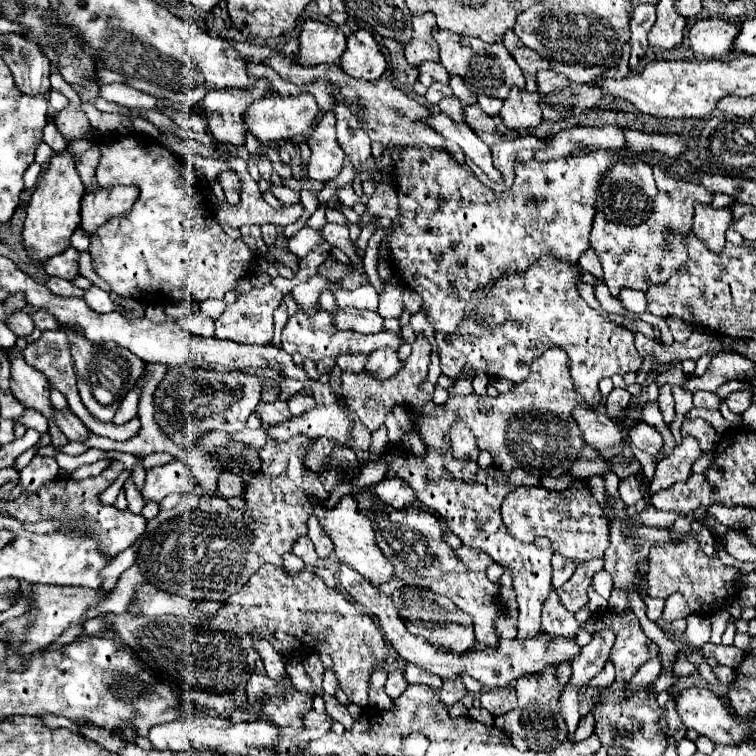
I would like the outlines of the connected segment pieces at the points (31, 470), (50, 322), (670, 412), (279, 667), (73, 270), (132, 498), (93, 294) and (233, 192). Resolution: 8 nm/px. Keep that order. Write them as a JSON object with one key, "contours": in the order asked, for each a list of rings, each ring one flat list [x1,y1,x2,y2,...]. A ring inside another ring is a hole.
{"contours":[[[34,456,32,462,20,472,20,480,16,486,18,494,36,494,46,482,58,476,58,464,54,458]],[[36,310,36,312,32,312,32,316,34,316,34,326,40,328,42,332,44,330,54,330,54,328,60,326,60,322,46,310]],[[670,384,660,386,658,404,660,404,660,408,662,408,664,422,666,422,666,424,670,424,670,422,674,420,674,398,672,398,672,386,670,386]],[[260,640,255,642,254,648,260,654,268,676,278,680,286,673,283,656,270,643]],[[68,248,66,252,46,260,44,270,46,270,48,276,58,276,58,278,64,278,64,280,74,280,80,274,78,272,78,258,80,258,80,252,76,248]],[[132,476,126,480,123,489,128,502,128,509,134,514,140,514,145,506,145,500,142,494,136,489,136,485,132,481]],[[90,286,86,290,86,294,84,294,84,300,86,300,86,304,94,312,100,312,100,314,106,314,106,312,114,312,116,310,114,304,112,304,112,300,110,300,110,296,108,296,108,292,100,290,98,286]],[[226,170,226,172,222,172,222,174,218,176,218,180,220,180,220,184,222,184,226,202,228,202,228,204,238,204,238,202,240,202,240,186,242,186,242,184,240,184,240,178,238,178,234,172]]]}

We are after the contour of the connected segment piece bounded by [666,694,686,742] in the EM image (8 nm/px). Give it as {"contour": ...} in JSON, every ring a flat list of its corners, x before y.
{"contour":[[670,694,670,700,666,704,666,718,668,718,668,736,672,740,682,740,686,736,686,726,682,724,678,710,676,710,676,696]]}

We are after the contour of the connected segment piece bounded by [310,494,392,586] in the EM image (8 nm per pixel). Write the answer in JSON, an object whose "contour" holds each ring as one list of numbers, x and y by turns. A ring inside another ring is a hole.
{"contour":[[354,494,342,496,334,508,326,508,318,496,310,496,310,502,312,502,314,514,318,516,322,528,326,530,328,538,334,544,334,554,338,556,338,560,342,564,348,564,350,568,358,570,374,586,380,586,380,584,392,580,392,564,382,556,380,548,376,546,372,522,362,512,358,512,358,502,356,502]]}

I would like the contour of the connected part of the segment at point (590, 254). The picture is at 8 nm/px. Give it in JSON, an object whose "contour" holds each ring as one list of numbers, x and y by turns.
{"contour":[[588,248,588,250,586,250,586,254,582,254,582,256,580,256,578,266,580,266,582,270,590,272,590,274,592,274,592,276,596,276,596,278,602,278,602,266,600,266,600,262,598,262,598,258,596,258,596,254,594,254,594,250,592,250,592,248]]}

